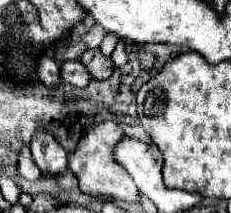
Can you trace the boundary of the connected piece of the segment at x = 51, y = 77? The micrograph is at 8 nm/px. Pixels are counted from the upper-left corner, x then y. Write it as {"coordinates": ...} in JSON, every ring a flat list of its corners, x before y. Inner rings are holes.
{"coordinates":[[42,53,42,55,38,57,38,63,36,63,34,71,36,71,36,77,38,77,42,83,46,83,46,85,56,85,56,83,60,81,58,63,56,63,52,57,48,57,46,53]]}

